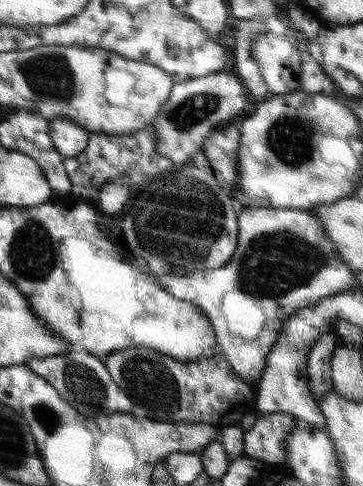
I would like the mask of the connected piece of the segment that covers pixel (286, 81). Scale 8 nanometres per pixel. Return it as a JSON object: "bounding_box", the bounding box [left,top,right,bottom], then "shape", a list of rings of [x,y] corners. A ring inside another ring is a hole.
{"bounding_box":[250,16,302,99],"shape":[[[276,16],[263,22],[265,31],[260,33],[251,44],[250,54],[257,62],[259,75],[267,86],[267,99],[276,94],[288,94],[302,89],[302,55],[293,41],[293,33]]]}

